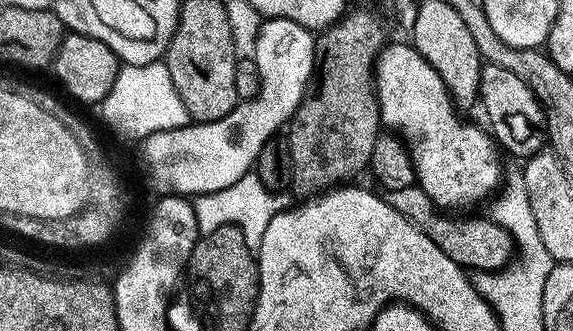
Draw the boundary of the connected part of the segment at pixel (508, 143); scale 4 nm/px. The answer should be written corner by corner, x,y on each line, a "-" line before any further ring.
486,64
481,70
479,105
480,108
485,108
485,117
489,120
488,128
494,142
506,154
509,152
513,157
528,159
534,157
540,149
546,148
545,113
536,95
518,75
513,75
502,67

